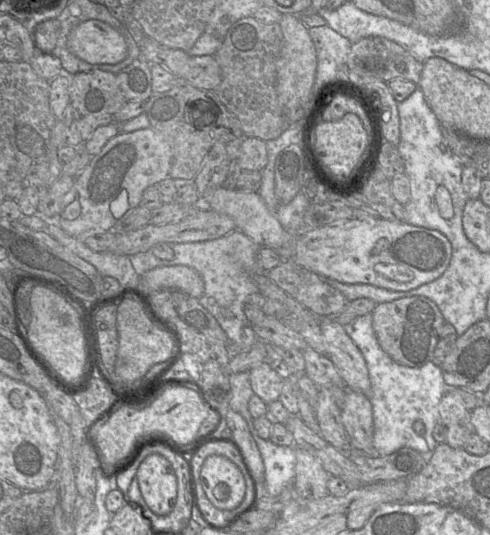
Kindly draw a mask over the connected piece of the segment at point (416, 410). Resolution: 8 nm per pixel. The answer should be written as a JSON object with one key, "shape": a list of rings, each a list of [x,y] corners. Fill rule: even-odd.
{"shape":[[[372,314],[360,316],[343,327],[360,349],[368,368],[371,388],[367,397],[373,409],[375,454],[386,456],[403,447],[422,454],[434,452],[437,442],[433,438],[433,430],[440,423],[439,404],[448,389],[441,367],[432,361],[417,368],[408,367],[391,359],[376,338]],[[416,421],[425,425],[423,436],[417,435],[413,430]]]}

